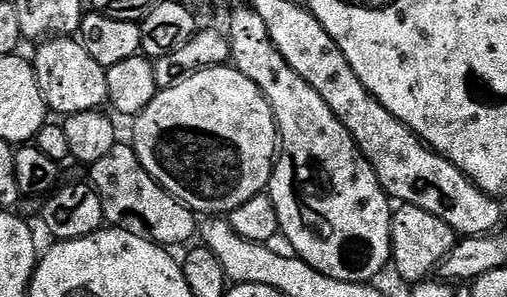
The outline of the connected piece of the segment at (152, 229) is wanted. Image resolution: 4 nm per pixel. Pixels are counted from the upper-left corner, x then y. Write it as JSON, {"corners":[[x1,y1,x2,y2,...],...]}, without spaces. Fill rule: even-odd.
{"corners":[[118,144,103,156,103,160,92,163,93,179,91,185,97,191,99,200,103,204,103,216,110,227,127,232,135,232,135,236,143,236,158,246,174,248,184,242,192,243,199,230,199,218,188,206,183,205,173,194,168,194,161,185,154,180,143,168,139,156,133,151,132,145]]}

